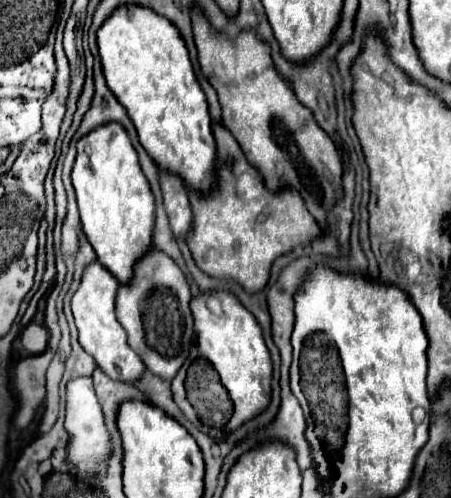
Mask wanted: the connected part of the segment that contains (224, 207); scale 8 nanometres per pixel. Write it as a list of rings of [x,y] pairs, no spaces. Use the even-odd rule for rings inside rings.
[[[214,125],[214,137],[218,145],[218,189],[208,195],[200,197],[192,191],[188,191],[192,211],[194,211],[194,229],[188,237],[188,247],[192,251],[192,257],[196,265],[210,277],[216,279],[232,279],[240,287],[244,287],[246,293],[260,293],[268,281],[270,281],[270,267],[280,257],[290,253],[294,247],[308,247],[314,239],[320,239],[320,227],[316,219],[308,213],[302,197],[294,193],[292,189],[286,189],[286,193],[270,193],[262,181],[262,175],[246,161],[240,145],[232,137],[232,133],[224,127]]]

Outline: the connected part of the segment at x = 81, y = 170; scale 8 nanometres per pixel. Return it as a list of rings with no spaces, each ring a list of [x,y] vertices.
[[[108,123],[78,141],[78,157],[72,169],[82,231],[94,247],[98,261],[124,285],[134,277],[134,269],[146,253],[154,249],[156,203],[150,185],[140,169],[136,149],[118,123]]]

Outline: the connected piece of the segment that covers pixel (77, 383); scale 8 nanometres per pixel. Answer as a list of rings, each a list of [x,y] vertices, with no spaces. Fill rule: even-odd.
[[[78,377],[66,385],[66,431],[70,433],[66,445],[66,463],[78,467],[78,479],[84,481],[84,472],[93,471],[104,475],[108,468],[108,458],[112,453],[112,437],[104,423],[102,407],[94,395],[92,379]],[[71,461],[71,462],[70,462]]]

